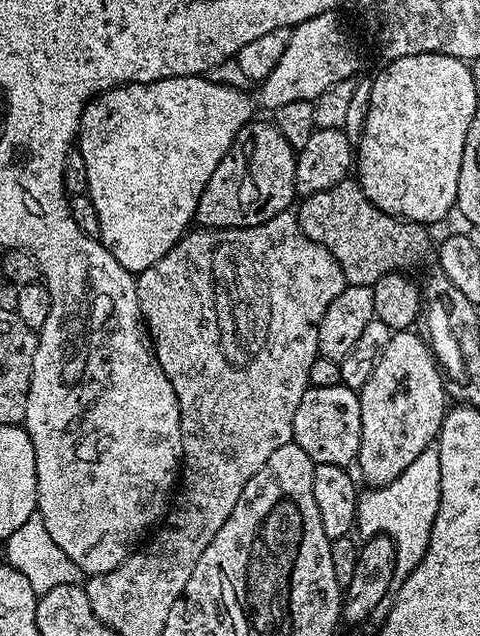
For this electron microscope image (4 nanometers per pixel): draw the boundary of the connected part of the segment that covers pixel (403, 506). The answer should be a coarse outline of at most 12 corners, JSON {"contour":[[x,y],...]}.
{"contour":[[429,444],[358,495],[356,531],[395,546],[394,581],[423,562],[440,501]]}

